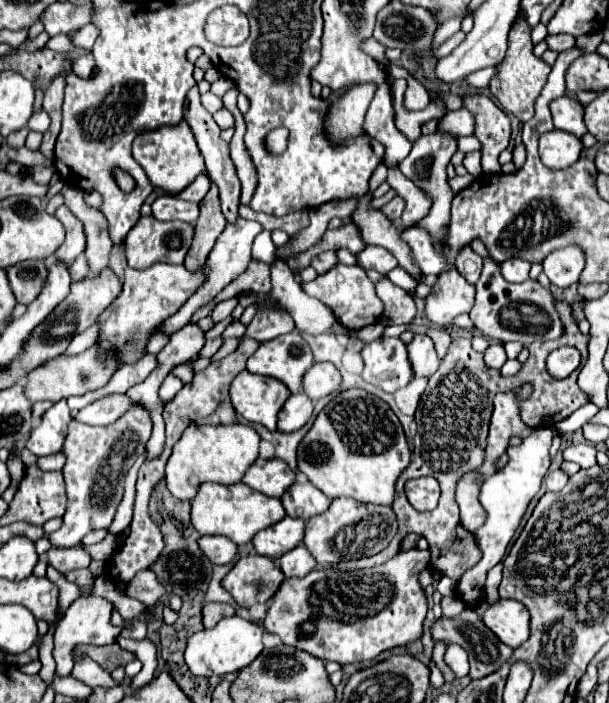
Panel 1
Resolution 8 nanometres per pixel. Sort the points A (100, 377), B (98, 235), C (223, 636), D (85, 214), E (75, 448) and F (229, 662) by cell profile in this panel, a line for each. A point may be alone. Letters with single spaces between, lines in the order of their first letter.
A
B D
C F
E

